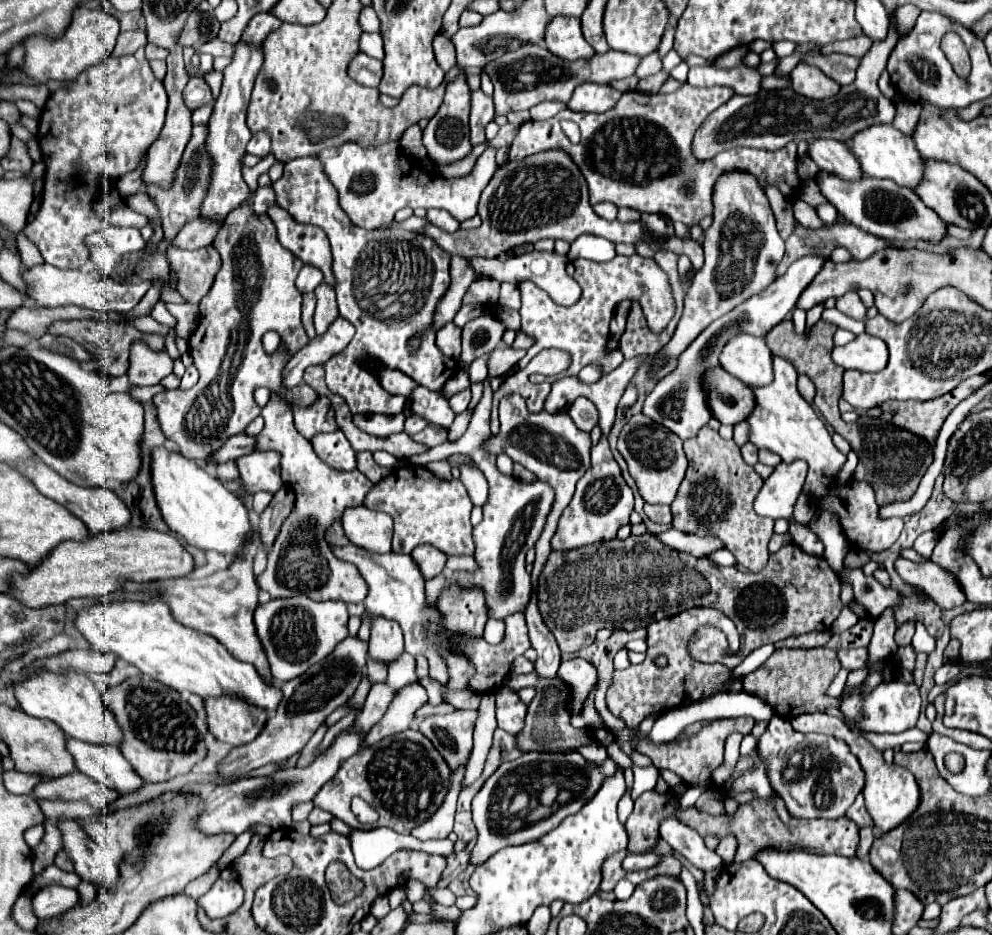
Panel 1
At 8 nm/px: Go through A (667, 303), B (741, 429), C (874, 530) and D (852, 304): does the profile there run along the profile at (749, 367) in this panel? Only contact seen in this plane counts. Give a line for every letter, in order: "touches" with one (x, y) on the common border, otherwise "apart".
A: apart
B: apart
C: touches (772, 378)
D: apart

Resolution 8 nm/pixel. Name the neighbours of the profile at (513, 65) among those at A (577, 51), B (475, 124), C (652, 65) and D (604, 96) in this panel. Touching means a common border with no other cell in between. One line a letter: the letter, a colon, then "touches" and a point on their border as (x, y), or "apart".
A: touches (566, 59)
B: touches (493, 104)
C: touches (636, 66)
D: touches (583, 83)

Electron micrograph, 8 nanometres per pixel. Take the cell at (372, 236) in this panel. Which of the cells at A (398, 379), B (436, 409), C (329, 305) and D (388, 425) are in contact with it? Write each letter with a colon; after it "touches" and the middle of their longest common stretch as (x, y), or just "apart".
A: touches (386, 390)
B: touches (428, 388)
C: touches (336, 300)
D: touches (378, 413)

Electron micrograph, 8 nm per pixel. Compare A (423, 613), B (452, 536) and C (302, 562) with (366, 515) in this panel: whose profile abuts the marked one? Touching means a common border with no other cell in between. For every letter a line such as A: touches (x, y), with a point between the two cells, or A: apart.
A: touches (369, 550)
B: touches (389, 516)
C: touches (348, 508)

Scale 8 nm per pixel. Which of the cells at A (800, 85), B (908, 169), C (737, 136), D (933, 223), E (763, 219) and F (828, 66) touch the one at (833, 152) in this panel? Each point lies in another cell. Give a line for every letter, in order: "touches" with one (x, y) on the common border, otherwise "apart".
A: apart
B: touches (857, 158)
C: touches (828, 138)
D: touches (840, 176)
E: apart
F: apart

